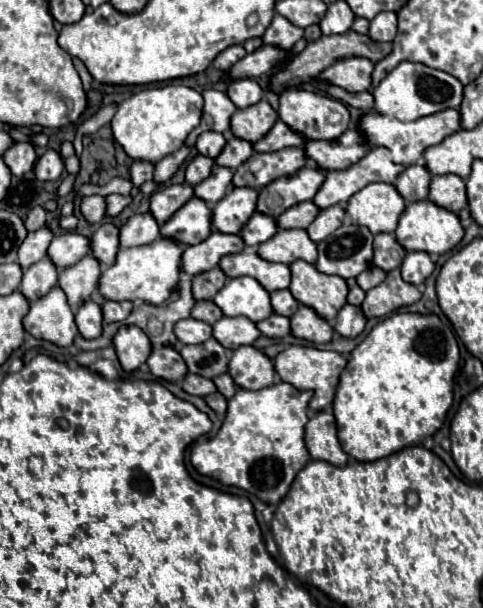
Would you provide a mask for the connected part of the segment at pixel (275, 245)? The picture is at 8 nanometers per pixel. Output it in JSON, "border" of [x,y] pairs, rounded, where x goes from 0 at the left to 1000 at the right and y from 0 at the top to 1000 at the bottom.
{"border":[[[578,378],[565,391],[532,405],[532,418],[553,431],[602,434],[611,428],[652,431],[656,408],[631,378]]]}

